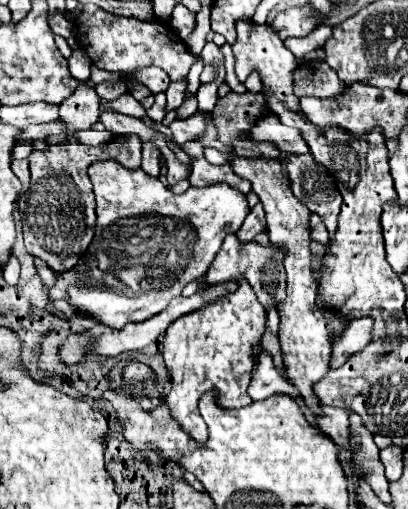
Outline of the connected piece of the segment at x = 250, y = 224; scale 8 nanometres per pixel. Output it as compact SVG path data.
M256 206L256 208L250 210L240 232L236 232L236 234L238 234L238 240L246 244L246 242L254 240L254 236L260 234L260 232L264 232L264 210L260 206Z

